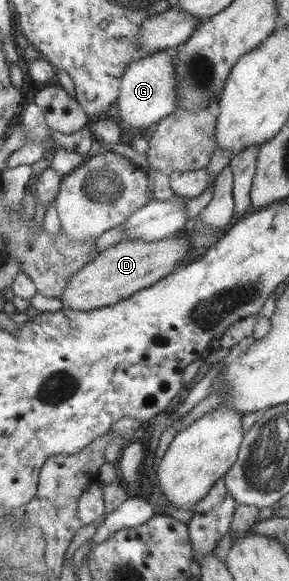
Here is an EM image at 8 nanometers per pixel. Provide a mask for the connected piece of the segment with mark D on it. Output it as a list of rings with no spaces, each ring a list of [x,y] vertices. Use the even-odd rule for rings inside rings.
[[[176,236],[148,242],[142,239],[118,241],[100,251],[71,276],[58,299],[63,308],[81,311],[115,305],[175,271],[179,267],[179,261],[184,259],[189,245],[187,237]]]

